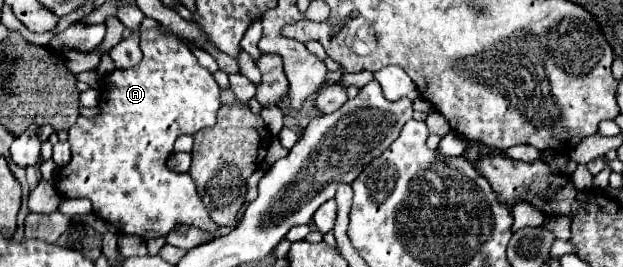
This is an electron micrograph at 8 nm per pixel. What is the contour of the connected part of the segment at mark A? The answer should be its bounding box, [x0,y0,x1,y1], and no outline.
[55,30,219,240]

